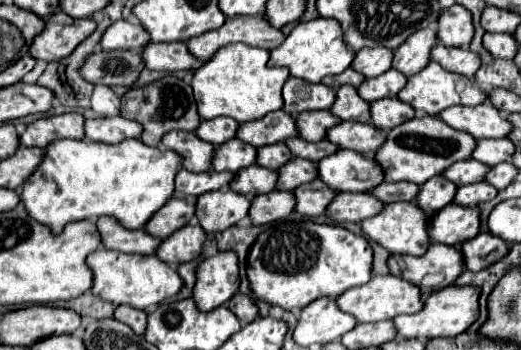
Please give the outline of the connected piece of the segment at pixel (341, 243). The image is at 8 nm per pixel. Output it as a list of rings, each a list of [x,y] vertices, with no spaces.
[[[279,221],[265,229],[247,255],[247,279],[251,291],[271,305],[287,311],[303,309],[319,297],[339,297],[351,287],[371,279],[373,251],[365,237],[341,225],[317,225],[311,221]]]

